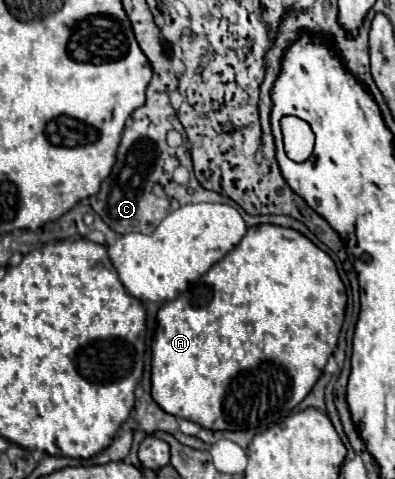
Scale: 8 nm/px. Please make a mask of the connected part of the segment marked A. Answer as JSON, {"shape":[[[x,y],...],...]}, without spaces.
{"shape":[[[262,224],[248,228],[240,244],[224,260],[216,262],[192,288],[182,292],[176,300],[166,302],[158,310],[158,326],[156,326],[156,336],[152,342],[152,398],[154,402],[166,410],[168,414],[176,418],[186,418],[192,420],[208,430],[254,430],[254,432],[264,432],[272,424],[278,424],[284,420],[312,390],[316,380],[320,378],[328,356],[334,352],[338,334],[344,322],[344,312],[346,312],[346,286],[342,284],[334,260],[320,250],[314,242],[310,242],[304,234],[292,228],[276,226],[276,224]]]}

